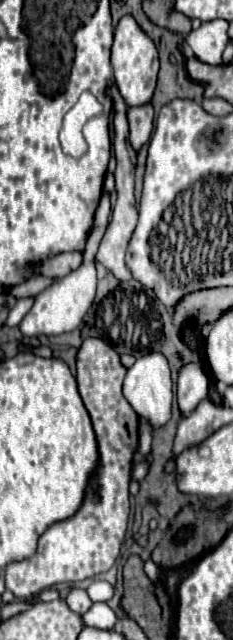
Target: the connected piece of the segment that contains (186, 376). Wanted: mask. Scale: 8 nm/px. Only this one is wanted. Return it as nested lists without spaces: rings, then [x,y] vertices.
[[[197,362],[185,364],[177,380],[177,404],[181,416],[189,416],[201,400],[207,398],[209,380]]]

